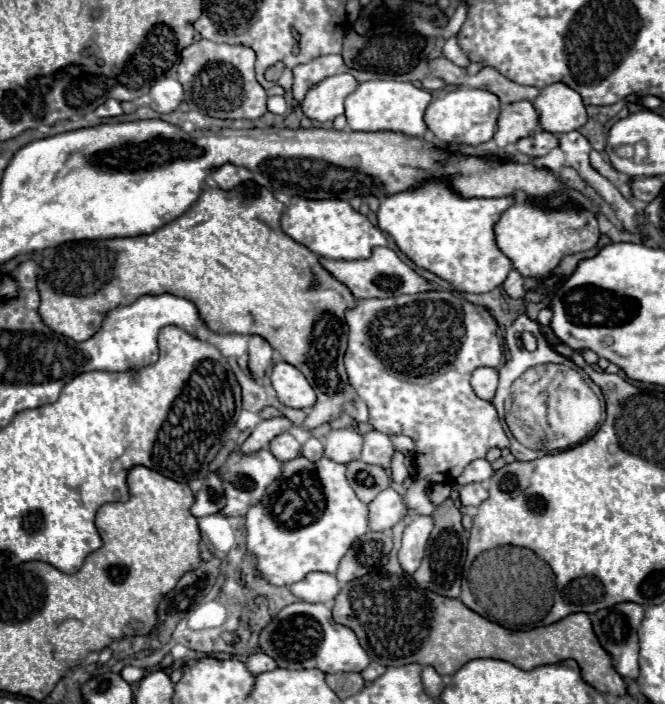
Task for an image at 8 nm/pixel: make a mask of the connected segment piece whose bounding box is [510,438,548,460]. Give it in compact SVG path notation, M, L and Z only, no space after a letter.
M510 438L510 452L516 456L516 460L536 460L548 453L545 450L530 450L530 448L522 446L516 438Z

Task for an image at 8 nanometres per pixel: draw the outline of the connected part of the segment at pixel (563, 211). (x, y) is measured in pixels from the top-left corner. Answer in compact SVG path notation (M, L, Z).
M532 198L518 200L500 216L494 232L498 248L512 260L512 266L522 276L532 276L536 280L552 274L566 254L590 250L600 240L596 212L574 200L566 200L560 210L546 208Z

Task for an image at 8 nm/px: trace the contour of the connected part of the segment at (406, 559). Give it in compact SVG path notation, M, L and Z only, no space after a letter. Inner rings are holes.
M416 516L410 520L402 534L402 546L398 550L398 562L406 574L414 574L424 558L428 536L432 530L430 516Z

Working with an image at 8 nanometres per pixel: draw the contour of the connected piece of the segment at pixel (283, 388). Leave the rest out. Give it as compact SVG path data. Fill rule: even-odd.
M278 362L272 368L270 374L272 386L278 392L278 400L290 408L310 408L316 402L316 394L304 374L288 364L288 362Z

